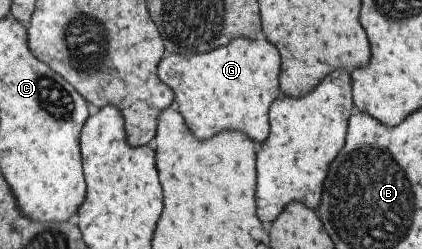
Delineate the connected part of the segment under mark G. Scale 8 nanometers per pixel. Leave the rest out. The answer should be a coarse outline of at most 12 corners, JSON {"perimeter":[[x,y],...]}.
{"perimeter":[[235,38],[169,53],[157,78],[199,140],[267,136],[279,56]]}

